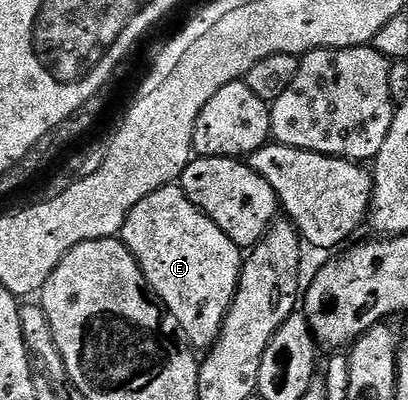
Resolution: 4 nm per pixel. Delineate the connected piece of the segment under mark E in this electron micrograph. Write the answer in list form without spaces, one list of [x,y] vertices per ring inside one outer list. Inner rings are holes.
[[[177,185],[161,187],[143,197],[131,209],[119,238],[136,257],[155,294],[183,325],[183,333],[187,333],[194,348],[212,347],[237,292],[242,248],[234,245],[231,237],[208,219]]]

